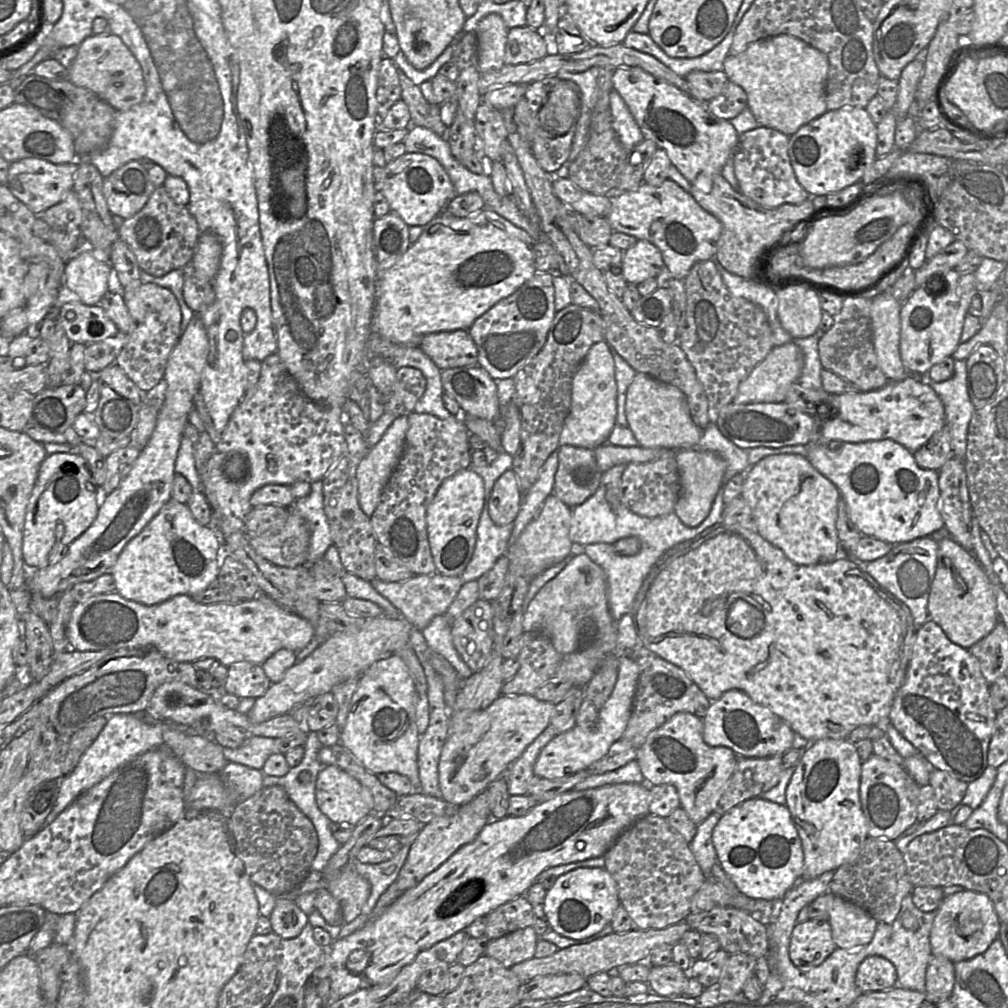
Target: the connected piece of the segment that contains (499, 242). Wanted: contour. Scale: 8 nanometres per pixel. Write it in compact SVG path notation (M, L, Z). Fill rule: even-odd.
M443 210L422 227L424 230L418 240L395 263L381 269L378 275L372 332L392 342L418 346L420 339L430 333L468 331L477 318L536 274L535 240L492 210L481 210L464 218Z

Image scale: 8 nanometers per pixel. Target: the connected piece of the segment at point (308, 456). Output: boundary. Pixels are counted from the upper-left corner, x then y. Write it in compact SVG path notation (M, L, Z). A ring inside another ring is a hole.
M277 353L261 362L261 371L256 386L243 396L224 428L221 440L215 445L207 462L201 480L201 492L205 495L211 510L207 525L215 534L221 546L224 538L232 533L245 532L245 518L252 509L252 494L267 484L291 486L298 481L312 484L322 480L346 454L344 426L340 409L328 409L308 399L296 380L289 374Z

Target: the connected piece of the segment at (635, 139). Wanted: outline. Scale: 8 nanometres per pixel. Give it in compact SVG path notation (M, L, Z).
M614 89L610 93L612 127L626 148L633 149L644 140L641 129L623 98Z

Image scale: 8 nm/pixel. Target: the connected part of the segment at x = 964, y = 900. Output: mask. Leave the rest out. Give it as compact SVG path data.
M964 889L947 895L936 910L930 933L931 953L953 963L974 958L999 937L1000 923L994 904L986 894Z

